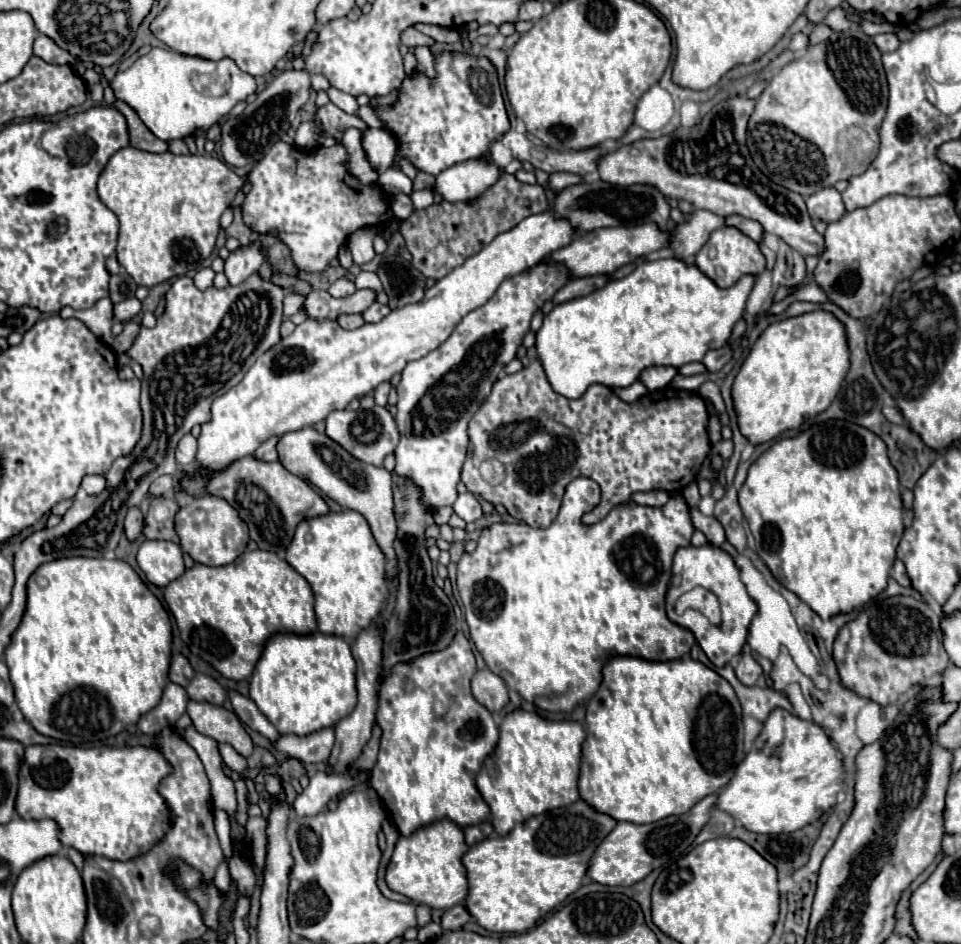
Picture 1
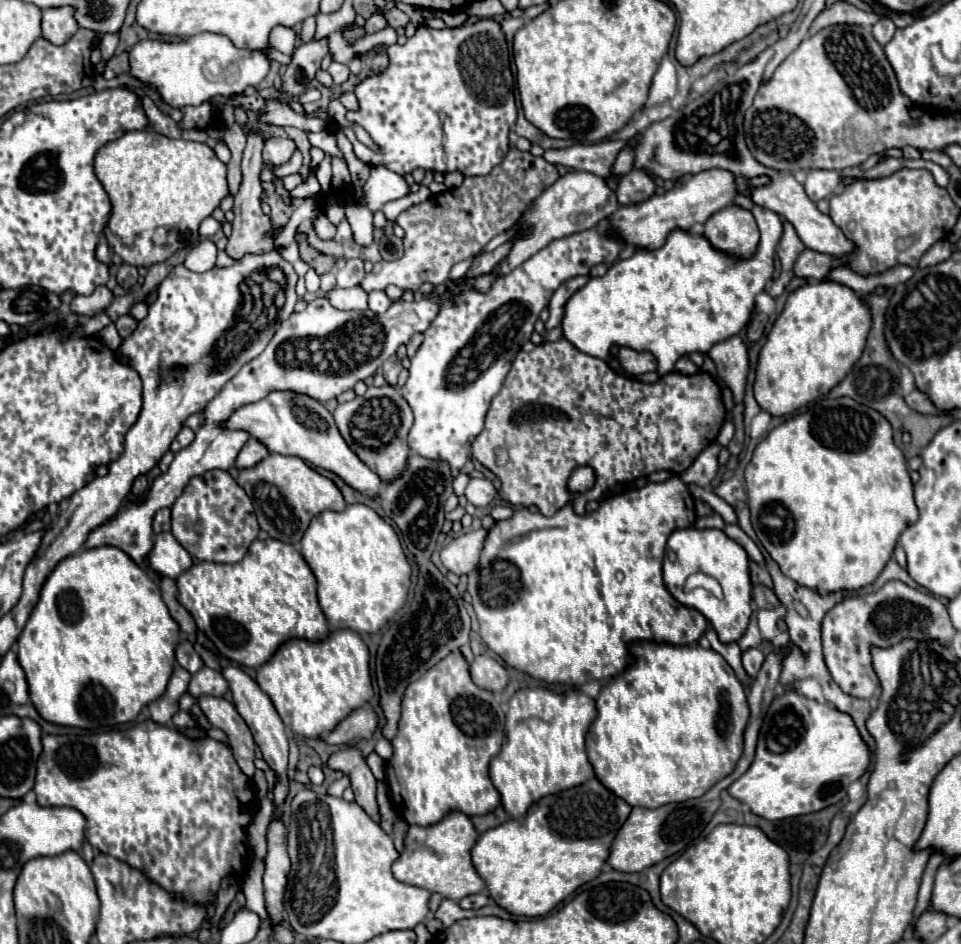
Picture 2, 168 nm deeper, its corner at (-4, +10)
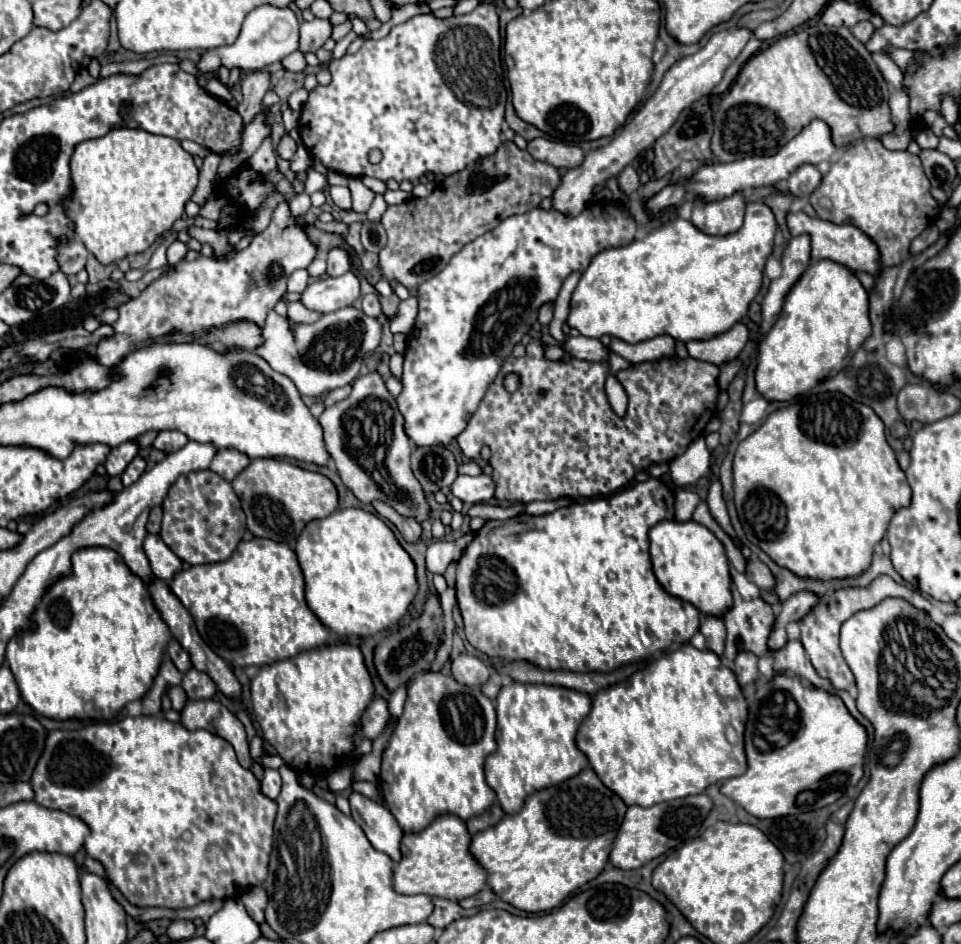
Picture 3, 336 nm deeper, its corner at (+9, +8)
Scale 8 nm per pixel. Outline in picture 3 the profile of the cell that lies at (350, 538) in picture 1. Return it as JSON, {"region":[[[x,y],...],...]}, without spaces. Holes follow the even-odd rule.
{"region":[[[359,508],[335,510],[331,516],[313,520],[305,526],[295,548],[301,570],[305,574],[305,600],[317,618],[337,636],[373,636],[397,624],[409,610],[419,584],[415,578],[415,562],[403,550],[391,528],[371,512]]]}

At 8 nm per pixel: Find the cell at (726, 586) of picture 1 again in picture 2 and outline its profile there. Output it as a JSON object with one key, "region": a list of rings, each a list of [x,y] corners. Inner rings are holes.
{"region":[[[686,528],[686,530],[676,530],[666,546],[666,556],[664,556],[664,584],[668,592],[682,604],[698,610],[716,630],[720,642],[730,644],[738,642],[740,636],[746,632],[750,614],[752,614],[752,584],[750,584],[750,574],[748,574],[748,556],[746,550],[730,540],[722,530],[716,528],[706,528],[706,530],[696,530],[696,528]],[[694,572],[704,572],[708,576],[714,576],[722,590],[724,590],[724,600],[714,598],[712,594],[706,594],[706,590],[696,588],[692,592],[682,592],[684,580],[694,574]]]}

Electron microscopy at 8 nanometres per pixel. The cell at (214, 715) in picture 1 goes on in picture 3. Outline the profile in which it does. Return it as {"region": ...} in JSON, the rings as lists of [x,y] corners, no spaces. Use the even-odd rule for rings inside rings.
{"region":[[[189,700],[181,710],[181,724],[187,730],[209,730],[225,738],[237,752],[241,766],[251,768],[253,760],[249,754],[249,742],[241,720],[215,700]]]}

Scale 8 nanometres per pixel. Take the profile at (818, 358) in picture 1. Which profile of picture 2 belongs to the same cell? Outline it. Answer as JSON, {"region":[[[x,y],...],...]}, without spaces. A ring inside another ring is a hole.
{"region":[[[812,280],[792,292],[758,354],[754,398],[770,416],[786,416],[828,394],[858,362],[870,330],[870,310],[842,284]]]}

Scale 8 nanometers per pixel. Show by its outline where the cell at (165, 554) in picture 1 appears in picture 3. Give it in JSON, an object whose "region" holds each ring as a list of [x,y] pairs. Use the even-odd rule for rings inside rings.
{"region":[[[147,534],[143,548],[151,562],[151,570],[157,578],[171,580],[183,568],[181,558],[167,548],[167,544],[161,540],[159,534]]]}

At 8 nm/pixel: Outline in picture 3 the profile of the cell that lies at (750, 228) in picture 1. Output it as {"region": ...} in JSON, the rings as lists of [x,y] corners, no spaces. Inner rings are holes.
{"region":[[[749,202],[743,226],[737,232],[723,237],[709,236],[705,232],[701,234],[693,222],[673,218],[661,228],[649,232],[645,238],[633,240],[629,246],[595,254],[575,288],[567,324],[589,338],[601,338],[603,334],[609,334],[629,344],[637,344],[659,334],[669,334],[683,342],[709,340],[711,336],[723,334],[747,314],[751,300],[757,296],[765,262],[773,252],[775,232],[775,216],[763,202]]]}

